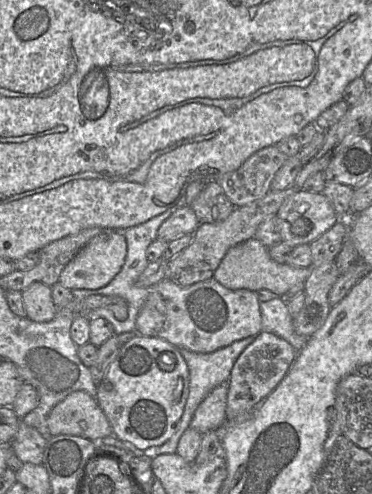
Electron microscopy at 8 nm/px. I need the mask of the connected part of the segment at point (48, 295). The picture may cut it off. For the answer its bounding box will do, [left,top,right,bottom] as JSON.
[22,282,57,322]

